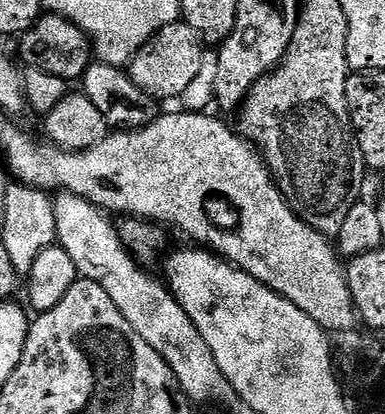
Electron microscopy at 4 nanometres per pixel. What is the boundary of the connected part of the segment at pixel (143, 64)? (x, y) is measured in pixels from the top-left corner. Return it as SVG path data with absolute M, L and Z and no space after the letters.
M178 19L163 27L133 56L127 66L128 75L137 87L153 98L181 97L201 73L201 48L201 37L184 20Z

